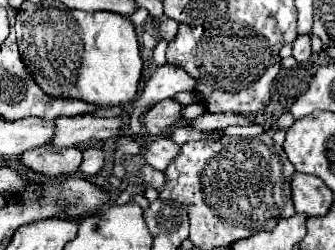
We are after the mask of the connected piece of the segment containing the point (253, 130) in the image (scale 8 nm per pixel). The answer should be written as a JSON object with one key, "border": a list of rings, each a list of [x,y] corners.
{"border":[[[253,124],[249,126],[229,126],[221,131],[223,136],[246,136],[253,138],[263,133],[263,128],[260,125]]]}

